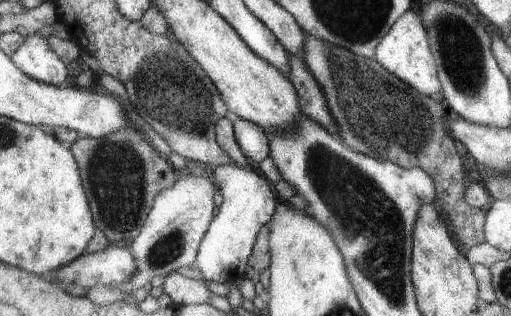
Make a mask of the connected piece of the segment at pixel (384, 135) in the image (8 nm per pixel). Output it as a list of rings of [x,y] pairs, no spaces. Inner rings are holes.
[[[307,31],[305,33],[307,34],[305,44],[307,66],[316,80],[323,86],[332,116],[339,124],[339,136],[343,138],[344,142],[354,150],[379,161],[392,161],[402,168],[408,168],[408,170],[422,167],[429,171],[435,180],[436,188],[438,188],[438,198],[436,198],[435,205],[447,218],[452,230],[457,234],[460,244],[471,249],[477,244],[486,242],[485,224],[489,211],[488,208],[474,208],[465,200],[466,170],[464,170],[456,140],[452,140],[450,128],[446,128],[444,108],[442,108],[442,120],[440,120],[442,99],[425,96],[405,80],[388,71],[376,58],[371,59],[364,55],[357,55],[348,49],[320,40]]]

